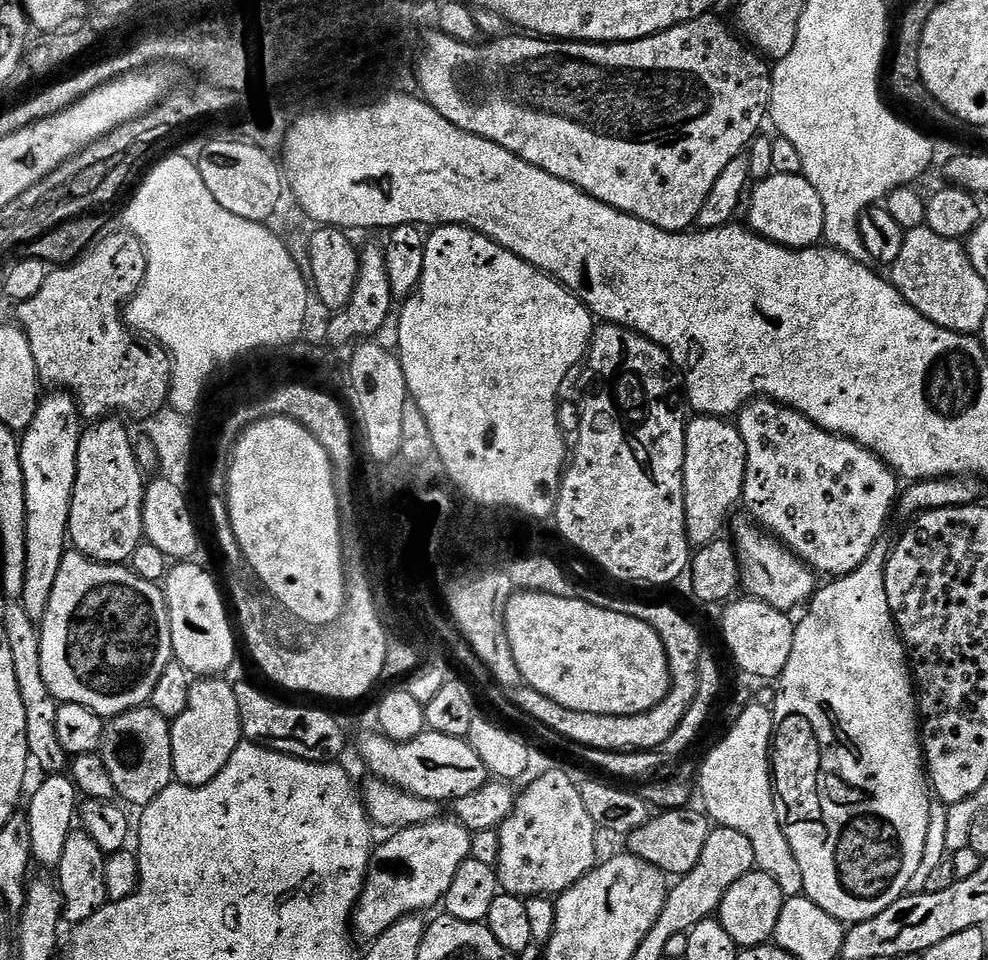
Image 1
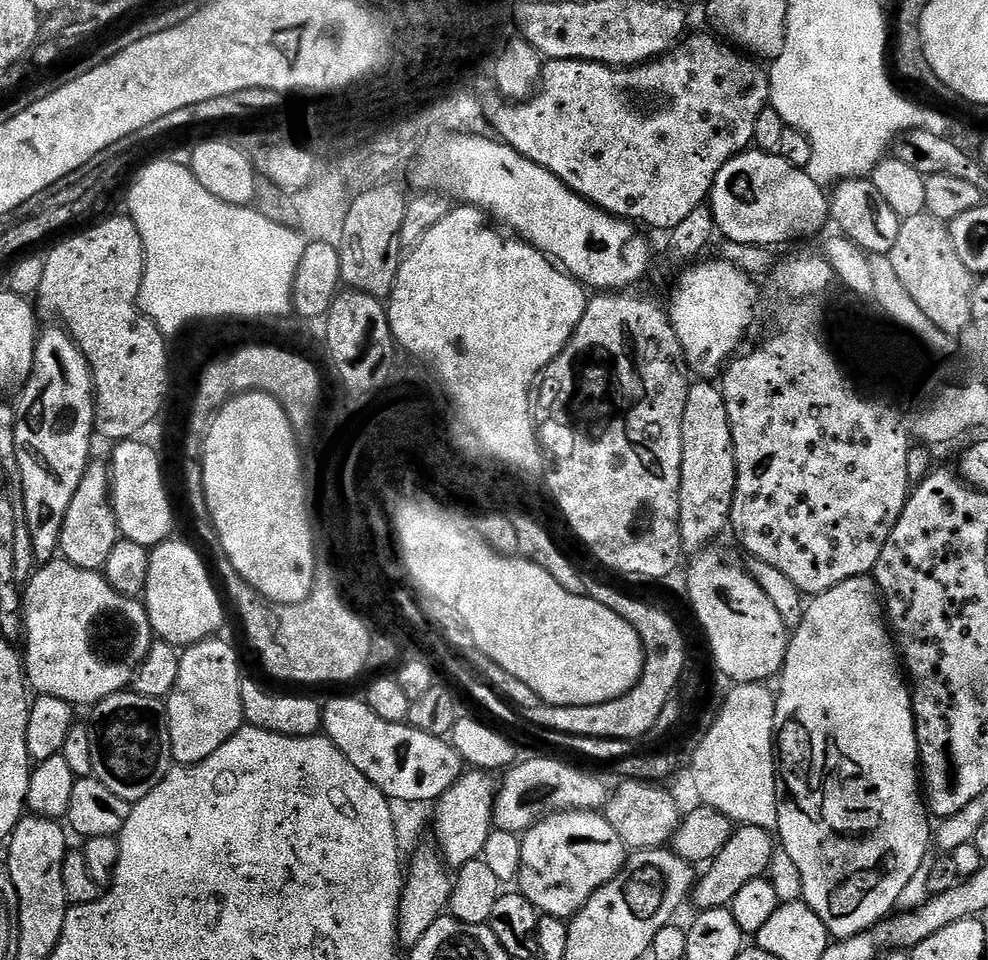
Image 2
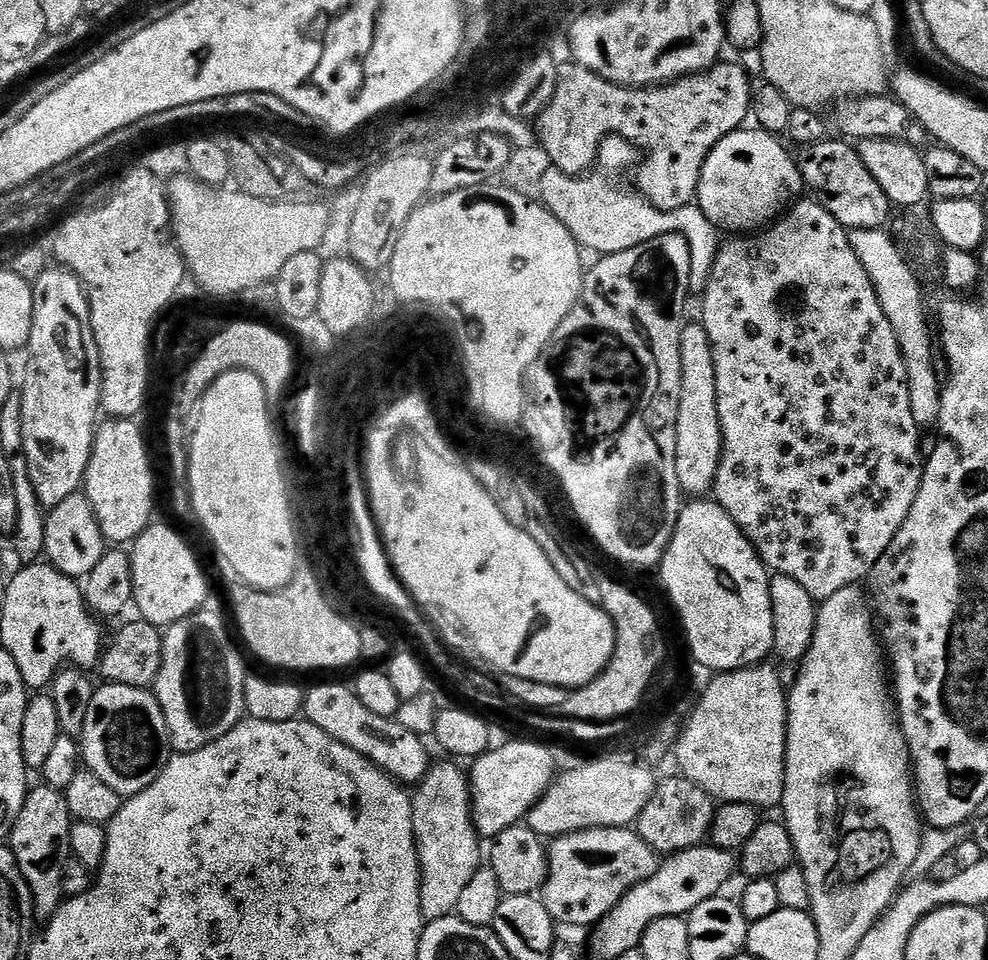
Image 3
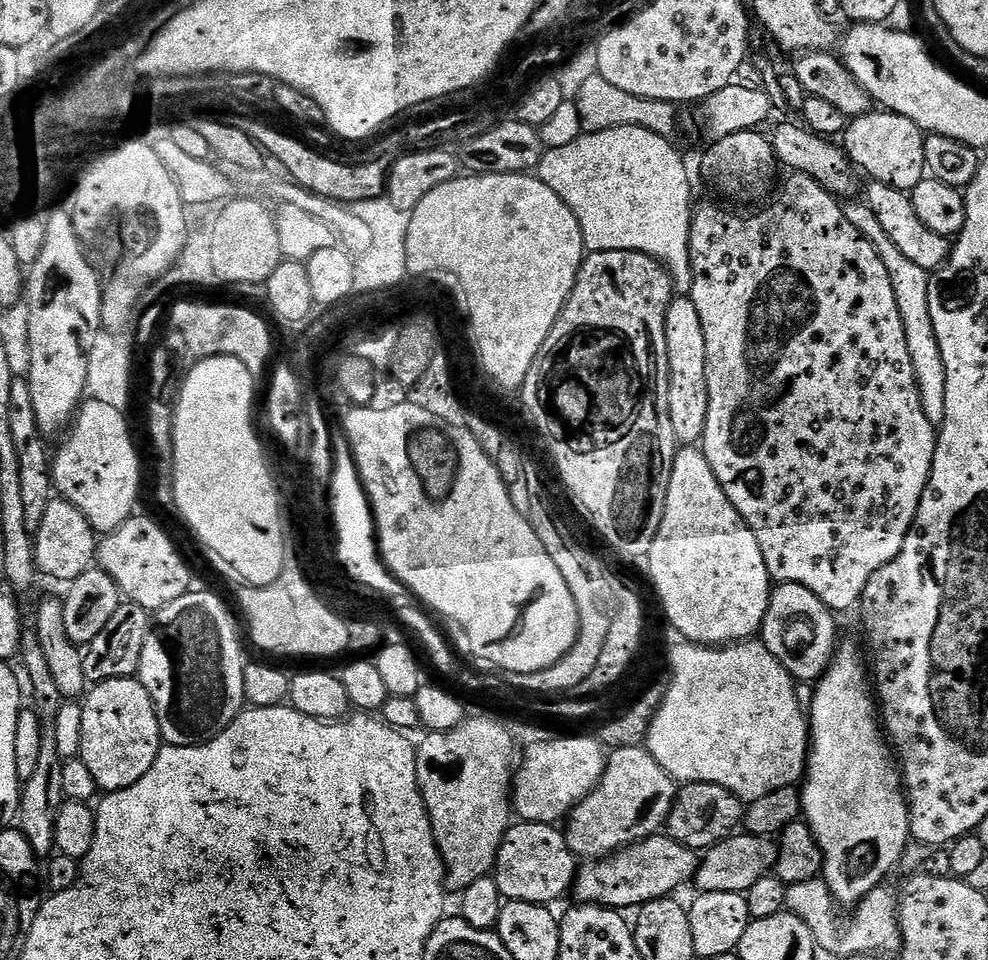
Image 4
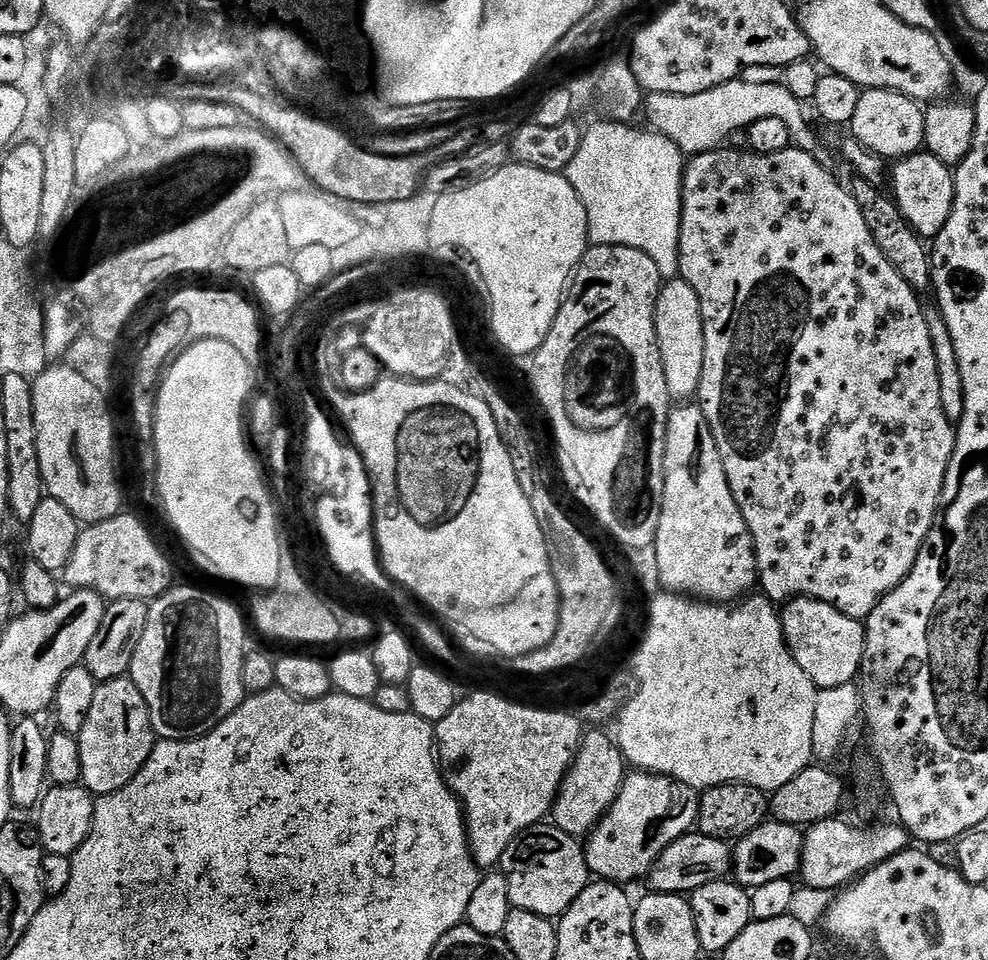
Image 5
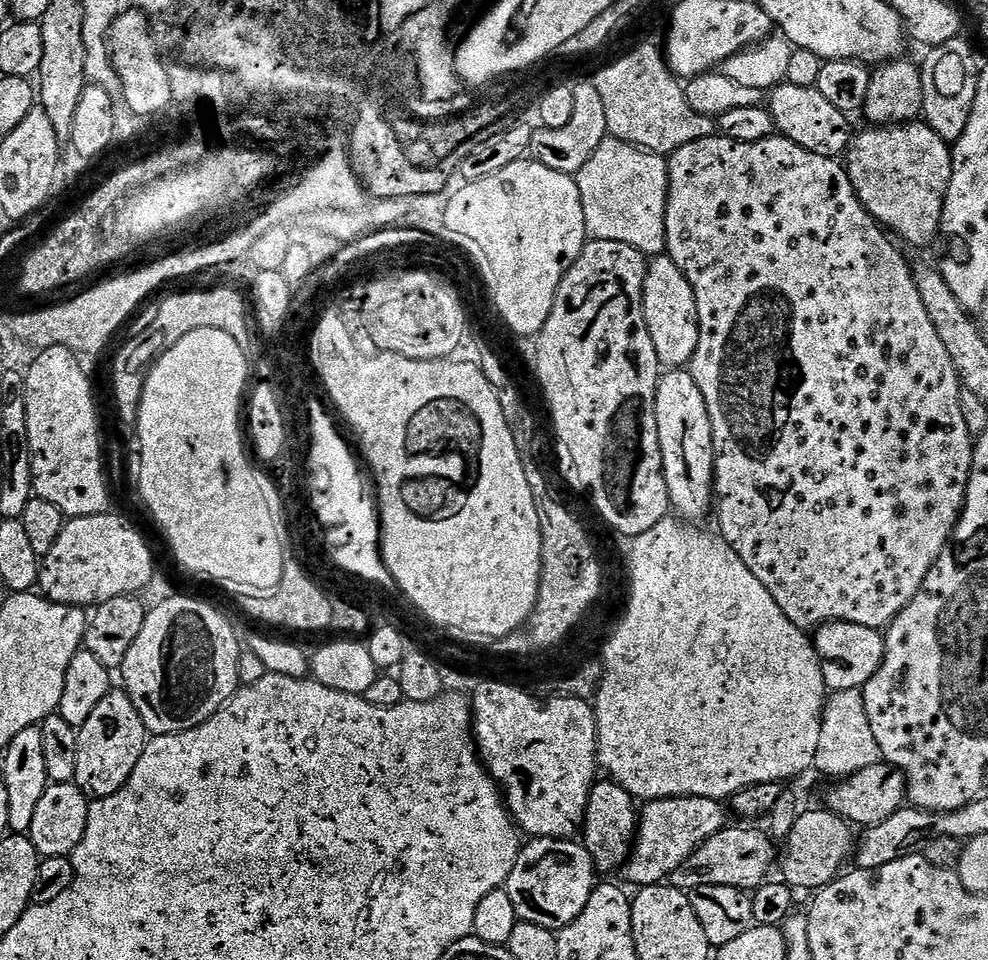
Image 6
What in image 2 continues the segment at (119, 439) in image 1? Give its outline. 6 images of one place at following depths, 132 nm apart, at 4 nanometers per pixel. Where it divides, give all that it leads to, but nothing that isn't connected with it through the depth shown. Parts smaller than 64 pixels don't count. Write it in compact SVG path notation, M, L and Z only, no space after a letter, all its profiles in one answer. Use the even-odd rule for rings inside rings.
M89 463L82 482L78 482L78 490L74 490L70 510L66 510L66 522L62 522L59 555L79 568L100 570L110 558L110 550L114 550L121 540L116 511L112 508L109 465Z

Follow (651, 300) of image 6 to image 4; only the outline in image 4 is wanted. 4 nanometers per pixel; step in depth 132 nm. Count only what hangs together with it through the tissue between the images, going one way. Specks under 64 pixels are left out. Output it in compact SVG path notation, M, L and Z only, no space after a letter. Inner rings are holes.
M676 296L666 310L666 344L670 378L670 423L674 426L677 441L681 445L692 446L704 438L706 412L710 410L710 390L706 386L706 334L702 334L702 318L698 318L698 310L689 297Z

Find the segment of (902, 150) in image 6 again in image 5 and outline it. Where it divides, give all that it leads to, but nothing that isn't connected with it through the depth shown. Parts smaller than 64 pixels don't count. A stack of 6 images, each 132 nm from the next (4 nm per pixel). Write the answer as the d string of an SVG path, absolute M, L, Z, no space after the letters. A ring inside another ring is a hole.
M926 150L915 152L904 160L895 161L890 168L890 196L900 208L905 222L921 238L934 238L946 226L950 218L950 210L954 206L956 193L956 177L953 169L947 164L938 162Z

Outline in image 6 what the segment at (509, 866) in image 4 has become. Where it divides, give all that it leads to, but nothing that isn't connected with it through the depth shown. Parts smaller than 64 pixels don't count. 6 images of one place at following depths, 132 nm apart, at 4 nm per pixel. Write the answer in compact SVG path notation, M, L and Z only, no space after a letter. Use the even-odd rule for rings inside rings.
M538 836L529 839L521 847L518 858L514 862L514 870L510 870L506 887L510 894L510 902L514 902L514 910L520 920L534 922L534 926L559 930L570 926L570 922L574 922L574 918L578 918L578 914L586 910L586 902L590 902L590 894L597 883L596 863L584 849L583 843L572 838L559 840L553 836Z

